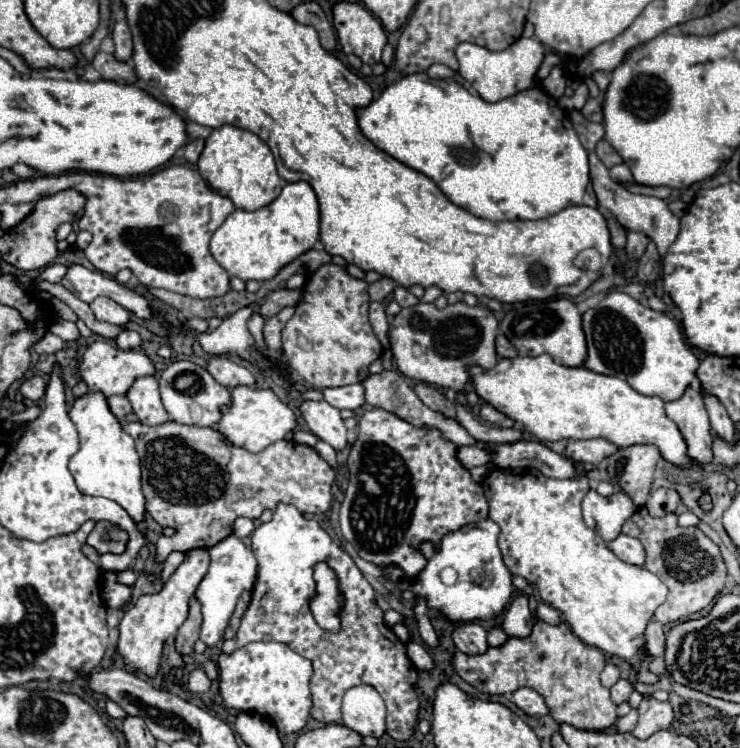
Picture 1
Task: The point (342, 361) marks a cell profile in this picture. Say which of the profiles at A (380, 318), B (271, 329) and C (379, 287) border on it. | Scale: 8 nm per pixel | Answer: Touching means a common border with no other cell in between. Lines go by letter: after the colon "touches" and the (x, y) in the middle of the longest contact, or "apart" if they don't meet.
A: touches (373, 329)
B: touches (281, 331)
C: touches (368, 293)

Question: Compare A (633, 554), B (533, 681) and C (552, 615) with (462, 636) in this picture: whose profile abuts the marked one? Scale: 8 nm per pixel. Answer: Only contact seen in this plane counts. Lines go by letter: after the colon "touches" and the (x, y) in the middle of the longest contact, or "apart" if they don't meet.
A: apart
B: touches (472, 654)
C: apart

